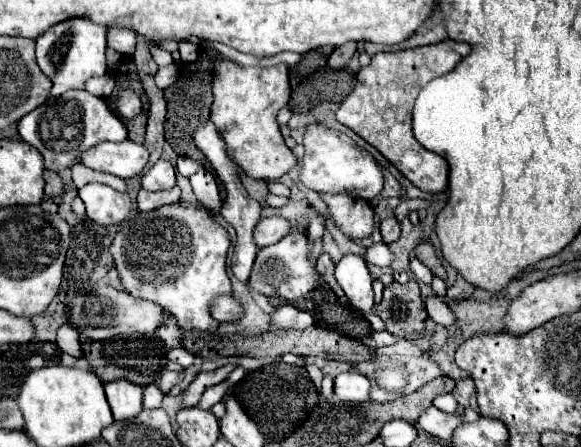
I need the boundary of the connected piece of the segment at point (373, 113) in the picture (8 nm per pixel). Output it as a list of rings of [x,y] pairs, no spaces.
[[[443,40],[439,44],[421,46],[415,50],[403,52],[385,52],[373,56],[371,64],[361,68],[353,92],[341,102],[335,112],[337,120],[359,134],[365,142],[375,146],[413,186],[423,192],[443,192],[447,188],[449,166],[445,158],[425,150],[411,132],[411,108],[419,94],[419,84],[411,88],[403,86],[405,76],[427,76],[427,82],[451,72],[467,54],[471,52],[469,44]]]

